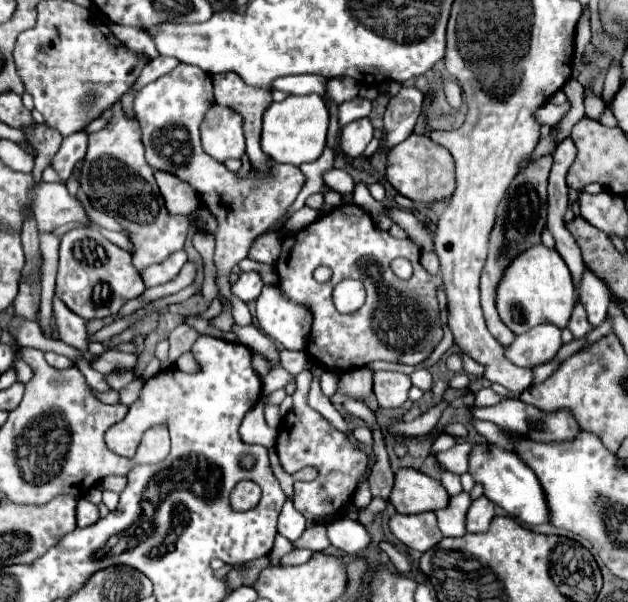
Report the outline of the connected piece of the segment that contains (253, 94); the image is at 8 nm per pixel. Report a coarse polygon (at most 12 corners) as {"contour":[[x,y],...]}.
{"contour":[[230,72],[214,74],[214,102],[242,114],[246,154],[258,172],[262,112],[272,94]]}

